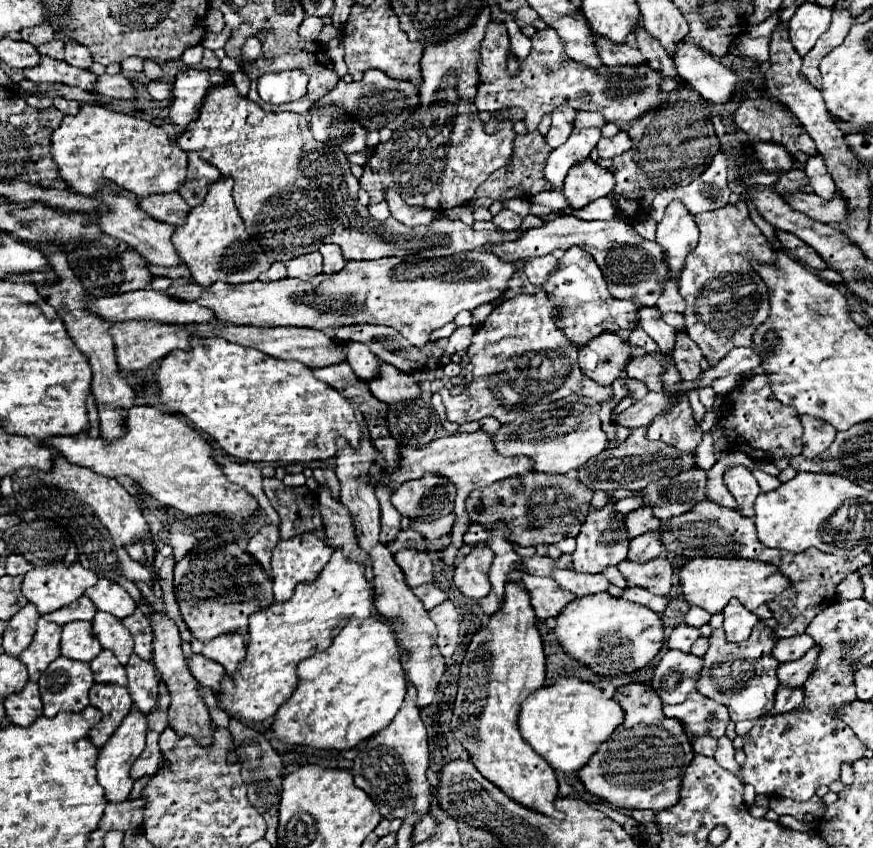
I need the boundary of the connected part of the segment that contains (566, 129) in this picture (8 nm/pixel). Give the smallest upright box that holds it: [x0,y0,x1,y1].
[545,106,577,148]

